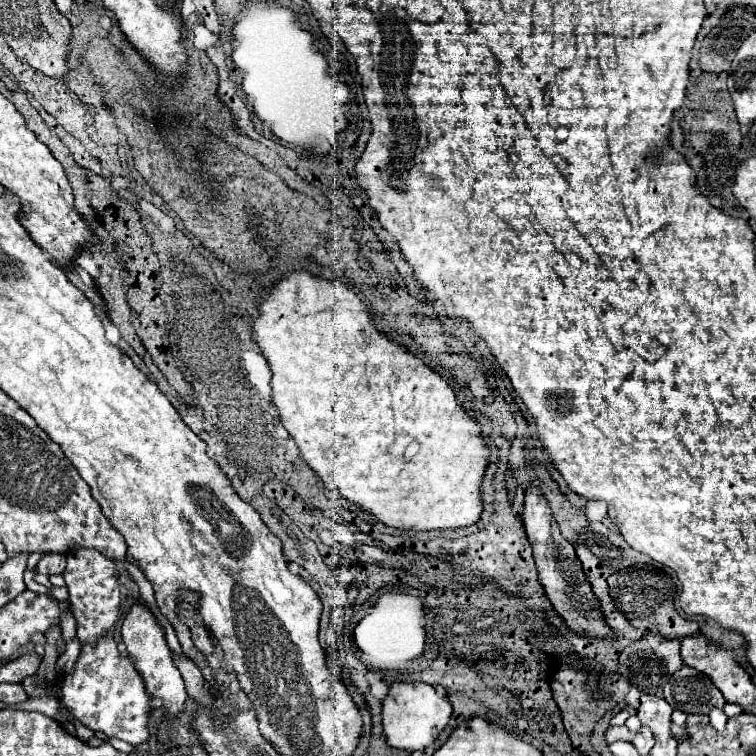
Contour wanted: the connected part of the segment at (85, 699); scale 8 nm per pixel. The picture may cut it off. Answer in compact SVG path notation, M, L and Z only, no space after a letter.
M103 637L95 647L81 647L77 669L73 675L63 677L63 705L93 731L103 731L109 737L123 739L131 745L147 741L151 697L129 657L121 657L111 637Z

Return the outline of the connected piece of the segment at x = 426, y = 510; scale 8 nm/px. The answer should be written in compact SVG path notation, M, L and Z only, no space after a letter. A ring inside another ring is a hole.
M291 273L283 281L279 281L269 295L261 297L261 315L255 319L255 341L259 343L273 371L271 379L273 403L281 413L281 423L295 439L305 463L325 481L329 489L339 491L343 497L357 503L361 509L373 513L379 521L393 527L405 527L413 531L433 531L433 529L465 527L479 521L479 515L483 511L479 485L483 479L483 469L487 467L489 461L489 451L485 447L485 441L481 439L479 423L475 423L471 417L465 415L465 411L459 407L455 399L453 389L443 377L439 377L431 367L427 367L417 355L409 353L409 349L379 333L379 329L371 321L367 305L359 299L357 293L353 293L341 281L317 279L311 277L309 273Z

